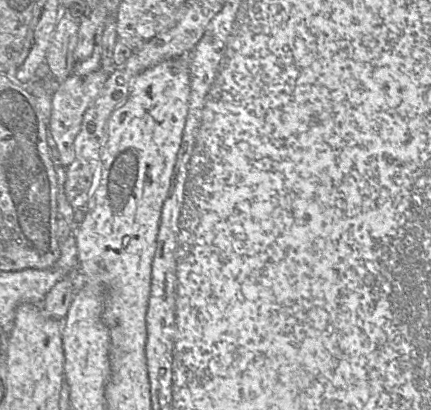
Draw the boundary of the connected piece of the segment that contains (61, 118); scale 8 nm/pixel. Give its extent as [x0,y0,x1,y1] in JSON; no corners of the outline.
[49,68,109,168]

